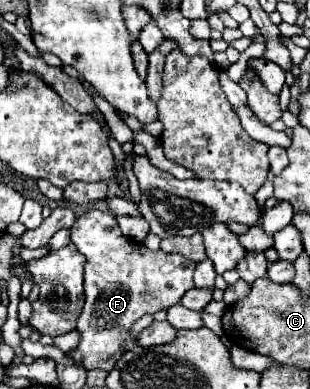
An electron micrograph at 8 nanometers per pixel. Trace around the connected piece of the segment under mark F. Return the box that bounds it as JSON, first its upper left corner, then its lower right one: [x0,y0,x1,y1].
[71,210,195,370]

